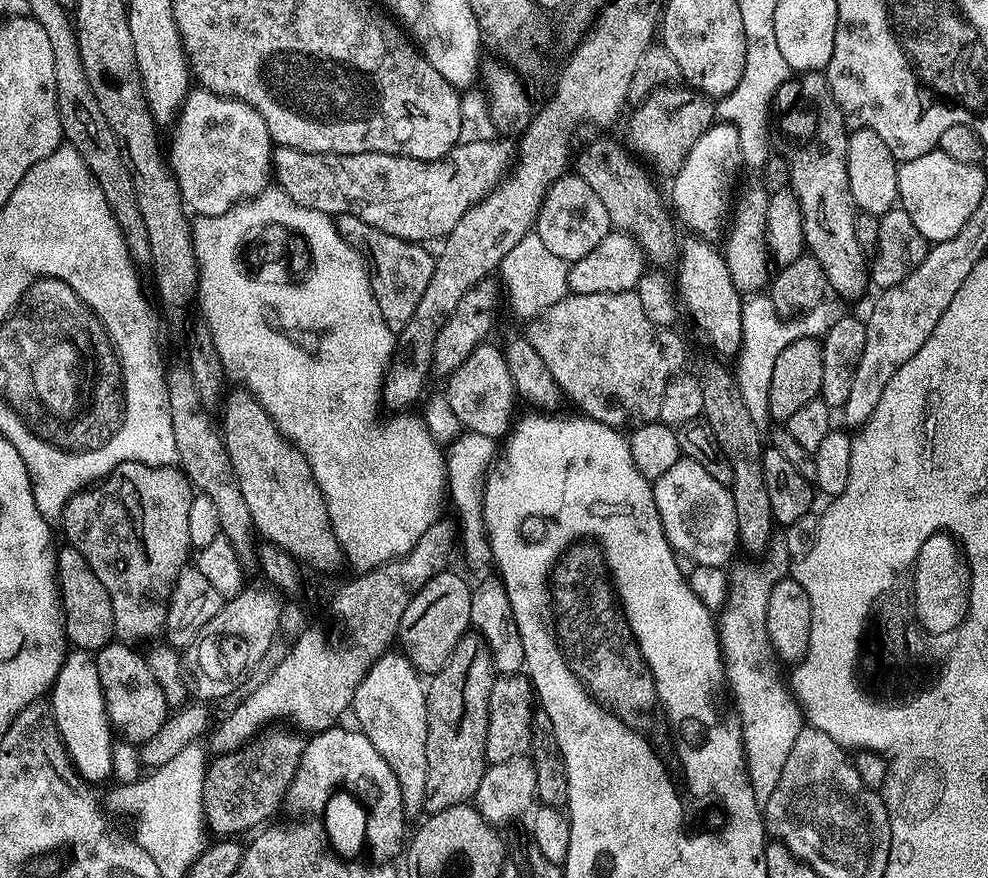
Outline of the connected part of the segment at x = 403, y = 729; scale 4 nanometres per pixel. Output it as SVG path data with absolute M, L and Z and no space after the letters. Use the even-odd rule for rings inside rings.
M389 650L383 656L376 657L376 661L368 667L367 674L356 687L350 707L351 715L356 715L355 727L363 732L366 738L370 738L374 750L378 750L378 754L382 754L382 758L386 758L386 762L394 770L394 776L398 778L398 786L402 786L404 811L408 814L416 811L419 813L423 809L424 795L426 794L427 697L426 684L421 673L416 671L403 651Z

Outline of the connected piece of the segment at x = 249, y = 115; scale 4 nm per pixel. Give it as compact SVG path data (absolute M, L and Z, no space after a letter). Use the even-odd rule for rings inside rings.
M192 90L180 107L174 121L175 128L172 134L172 150L169 154L167 151L166 158L170 163L176 189L180 191L181 201L189 213L196 216L226 214L231 208L252 200L269 187L274 176L274 141L268 133L266 122L262 122L262 114L258 114L258 110L254 110L249 104L207 90Z

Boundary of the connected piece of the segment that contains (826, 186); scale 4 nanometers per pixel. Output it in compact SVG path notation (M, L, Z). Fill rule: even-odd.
M818 72L792 74L786 82L782 82L782 86L778 86L770 109L770 144L775 155L787 162L790 187L800 203L807 251L816 259L818 266L822 266L829 289L837 297L848 300L858 297L870 284L866 273L866 253L858 246L858 238L854 238L854 218L858 209L850 194L850 178L846 170L849 135L849 125L844 122L838 102L834 102L827 75Z

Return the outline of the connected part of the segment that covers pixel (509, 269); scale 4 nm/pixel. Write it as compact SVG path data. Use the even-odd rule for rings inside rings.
M535 232L524 235L517 246L506 254L498 269L515 314L529 320L537 319L566 296L569 293L568 265L566 260L547 249L540 235Z

